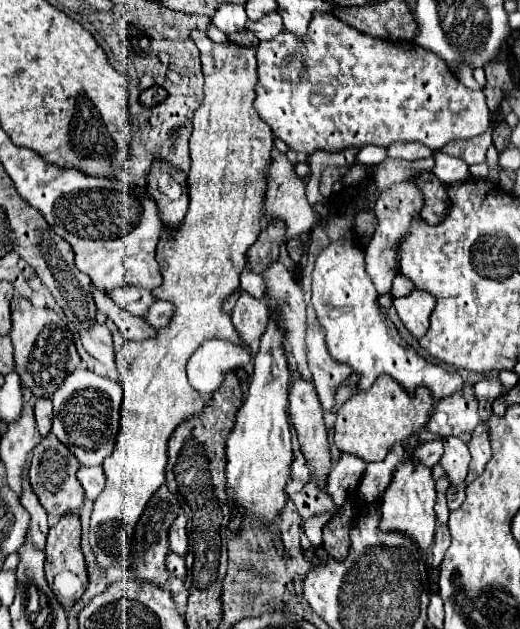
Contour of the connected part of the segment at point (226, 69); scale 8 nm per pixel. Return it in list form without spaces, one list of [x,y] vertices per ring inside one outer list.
[[[194,29],[190,33],[192,41],[200,51],[202,73],[204,73],[204,99],[202,105],[194,113],[194,133],[190,137],[190,155],[192,165],[188,171],[188,213],[178,231],[172,235],[162,233],[156,259],[162,273],[162,285],[152,291],[154,299],[168,301],[174,305],[174,315],[170,323],[156,331],[154,337],[142,341],[126,341],[124,347],[116,355],[118,363],[118,383],[124,389],[122,401],[122,419],[120,419],[120,435],[116,441],[114,453],[104,459],[104,477],[106,487],[102,495],[94,501],[94,513],[90,523],[90,545],[96,551],[96,561],[102,567],[112,565],[126,565],[128,563],[128,547],[130,535],[134,525],[138,523],[144,505],[154,495],[154,491],[164,485],[164,467],[168,461],[166,443],[184,419],[196,415],[206,405],[204,397],[188,383],[186,377],[186,363],[190,355],[204,343],[206,339],[224,337],[232,343],[244,345],[238,337],[231,317],[222,309],[222,303],[228,295],[240,287],[240,273],[244,269],[244,259],[248,247],[258,239],[262,231],[262,217],[264,217],[264,191],[266,191],[266,175],[264,169],[270,165],[274,135],[270,127],[260,119],[254,109],[254,85],[256,77],[256,49],[244,47],[238,43],[216,43],[206,33]]]

